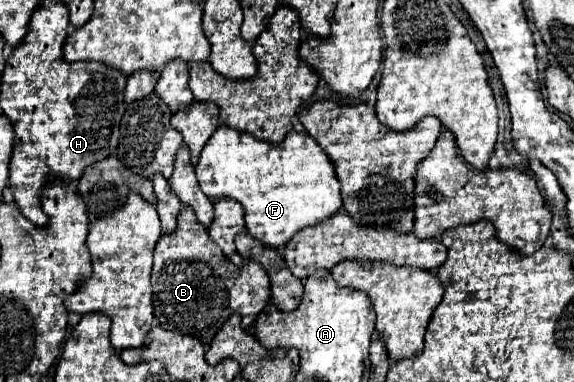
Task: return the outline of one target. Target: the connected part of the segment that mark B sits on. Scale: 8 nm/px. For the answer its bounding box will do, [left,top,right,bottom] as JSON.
[151,206,271,346]

